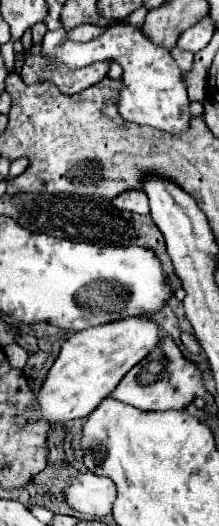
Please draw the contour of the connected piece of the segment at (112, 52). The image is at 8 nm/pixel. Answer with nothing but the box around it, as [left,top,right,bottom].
[41,25,191,135]

